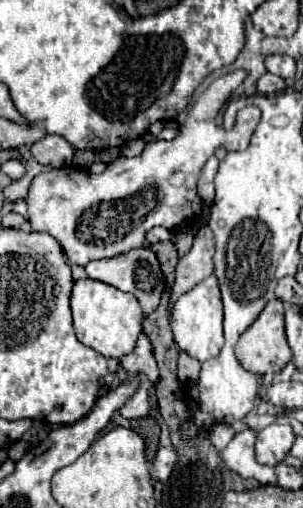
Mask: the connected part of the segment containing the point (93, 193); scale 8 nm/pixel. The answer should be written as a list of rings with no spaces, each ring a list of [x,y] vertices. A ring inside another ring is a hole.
[[[236,69],[212,81],[190,109],[180,133],[170,141],[148,143],[138,157],[118,157],[100,175],[78,167],[60,167],[36,175],[26,197],[32,231],[50,233],[62,245],[70,263],[84,267],[90,261],[110,259],[136,247],[150,247],[146,233],[156,225],[164,225],[166,229],[180,227],[186,219],[186,197],[198,185],[206,159],[220,147],[226,151],[244,151],[260,123],[260,111],[240,111],[232,131],[216,125],[218,111],[246,75],[244,69]],[[188,175],[196,175],[196,179],[190,179],[186,185]]]

